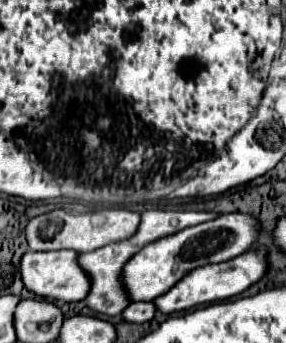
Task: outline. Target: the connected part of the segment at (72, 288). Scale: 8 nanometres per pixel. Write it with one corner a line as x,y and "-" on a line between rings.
28,250
20,262
24,288
28,288
36,296
50,298
50,300
60,300
60,302
82,300
88,294
90,280
84,274
84,270
78,266
76,256
78,254
74,250
56,250
56,252
32,252
32,250

